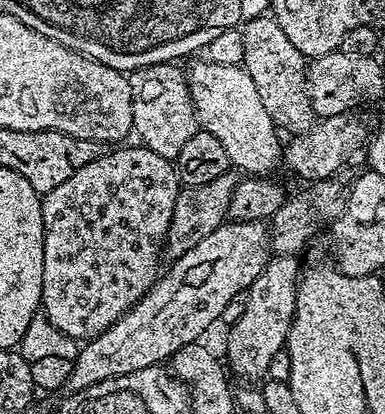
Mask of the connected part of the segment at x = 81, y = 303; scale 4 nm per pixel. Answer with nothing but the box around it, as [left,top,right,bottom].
[40,144,181,340]

